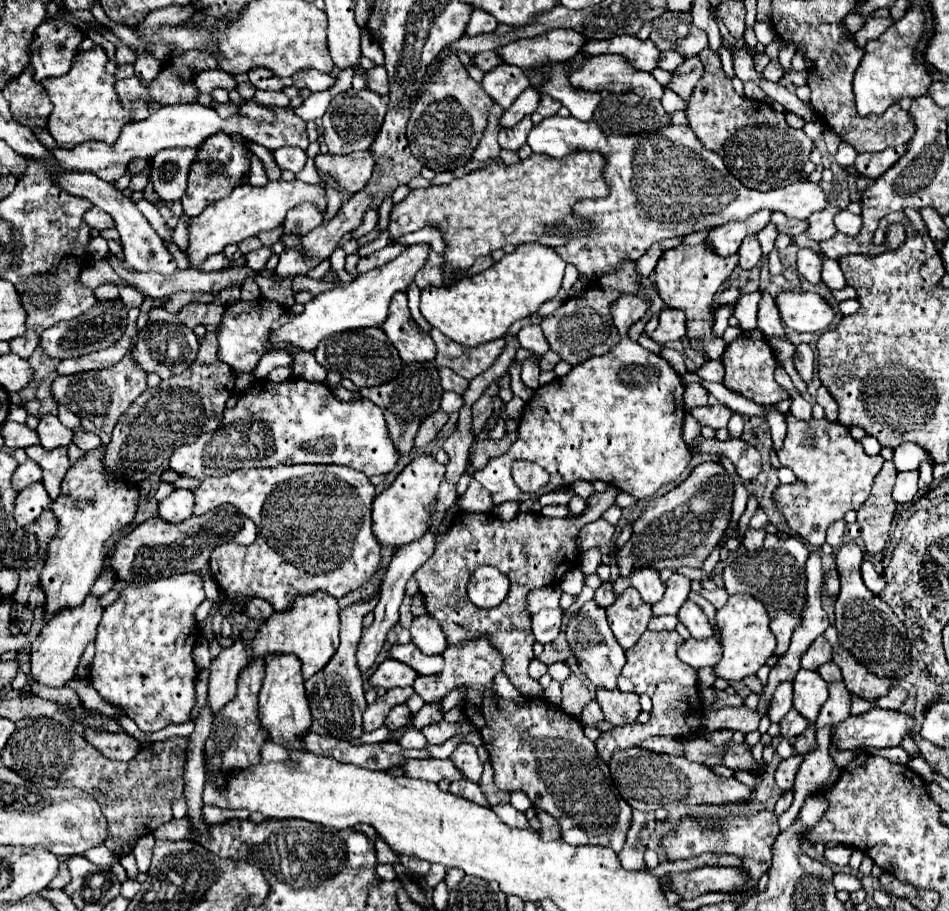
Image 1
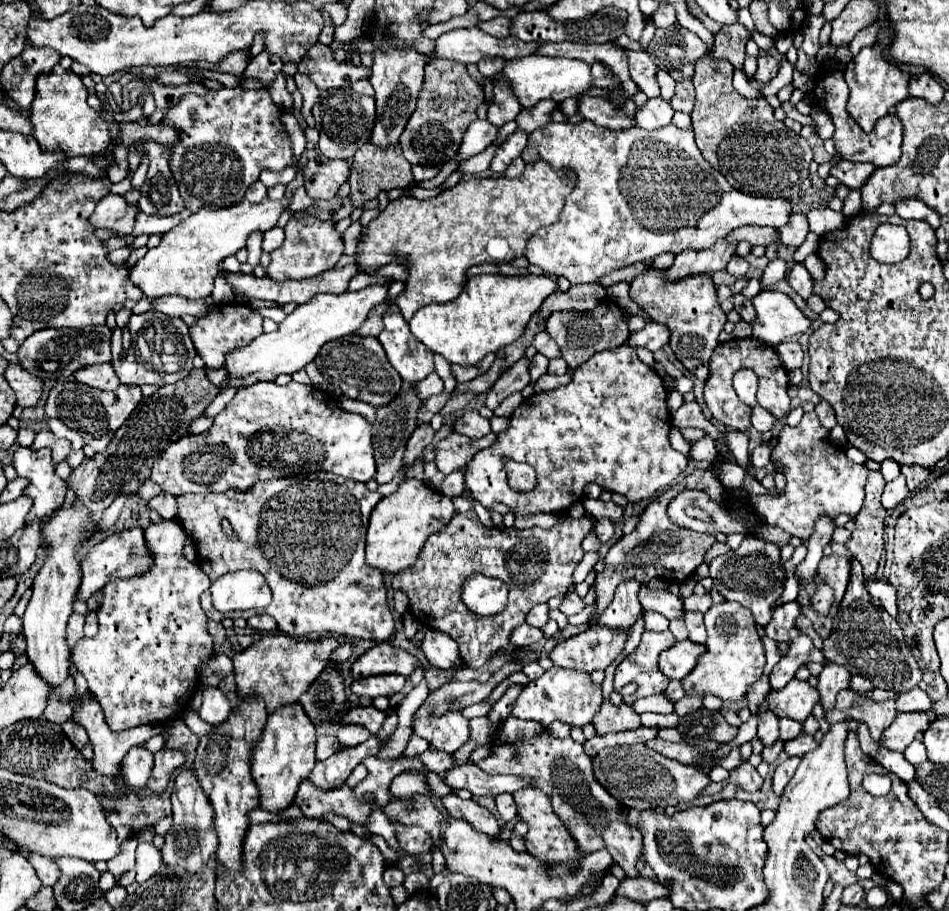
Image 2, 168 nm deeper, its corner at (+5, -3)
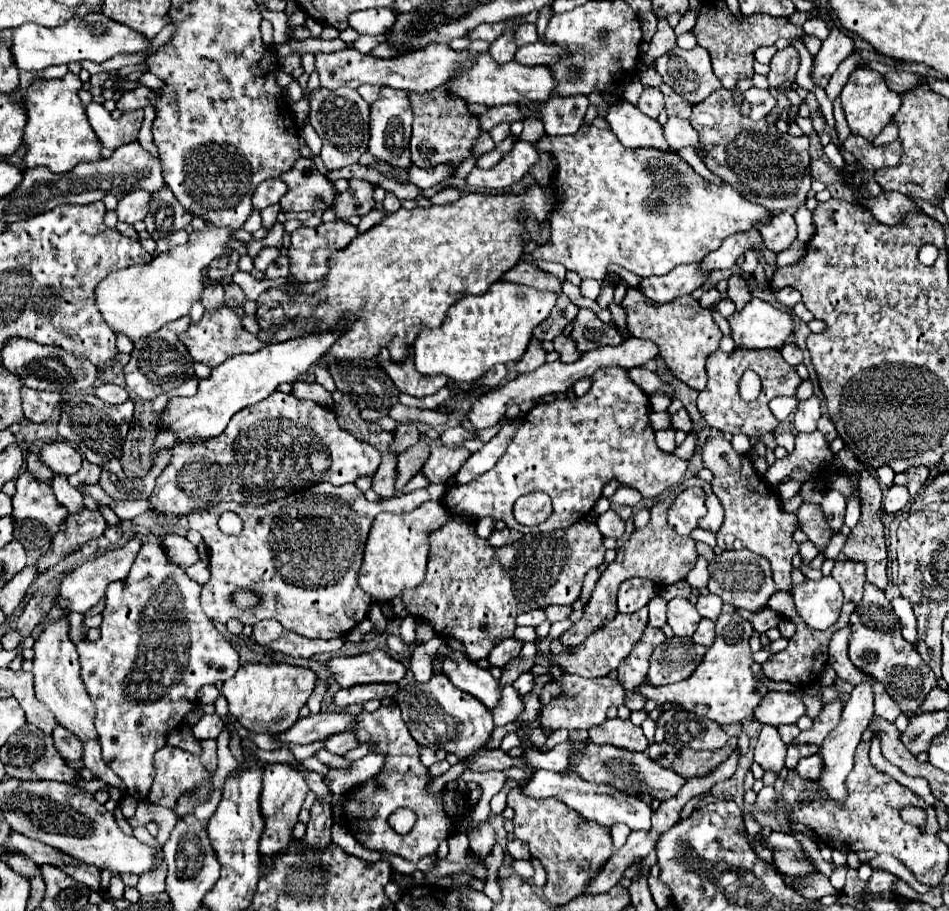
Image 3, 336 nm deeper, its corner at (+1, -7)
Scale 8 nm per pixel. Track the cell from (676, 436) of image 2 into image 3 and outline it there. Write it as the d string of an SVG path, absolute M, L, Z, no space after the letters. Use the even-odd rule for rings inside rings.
M665 429L665 431L657 431L657 447L663 451L673 451L677 447L675 443L675 431L673 429Z

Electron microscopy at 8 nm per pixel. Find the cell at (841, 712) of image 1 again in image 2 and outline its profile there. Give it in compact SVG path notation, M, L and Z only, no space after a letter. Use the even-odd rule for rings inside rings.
M829 661L821 675L819 675L819 693L821 693L821 701L823 701L823 709L831 709L835 705L835 695L843 689L847 689L851 683L851 673L847 671L847 667L841 667L833 661Z

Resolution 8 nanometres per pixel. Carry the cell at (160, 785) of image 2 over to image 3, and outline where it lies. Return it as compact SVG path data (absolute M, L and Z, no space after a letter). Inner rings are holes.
M165 745L155 753L155 781L149 791L149 801L173 809L177 799L197 785L205 785L209 773L199 757L179 747Z

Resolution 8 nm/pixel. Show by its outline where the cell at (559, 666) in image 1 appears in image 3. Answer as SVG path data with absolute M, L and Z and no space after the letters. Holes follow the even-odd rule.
M525 673L525 675L521 675L521 677L513 683L513 687L515 687L515 691L517 691L519 695L529 693L531 687L535 687L535 675L533 675L533 673Z

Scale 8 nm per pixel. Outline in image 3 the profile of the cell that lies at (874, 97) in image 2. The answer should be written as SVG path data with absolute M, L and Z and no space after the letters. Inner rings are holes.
M857 67L849 75L849 81L845 83L841 91L841 101L843 101L843 111L845 111L851 133L861 135L867 141L873 141L901 107L901 95L895 91L889 91L883 75L869 67Z

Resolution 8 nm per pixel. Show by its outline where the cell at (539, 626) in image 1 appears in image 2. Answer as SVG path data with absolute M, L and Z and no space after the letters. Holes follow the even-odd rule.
M527 623L515 627L513 635L509 637L511 645L515 645L515 647L527 647L527 645L533 645L533 643L537 643L537 641L541 641L541 639L543 639L541 629L531 627L531 625L527 625Z

